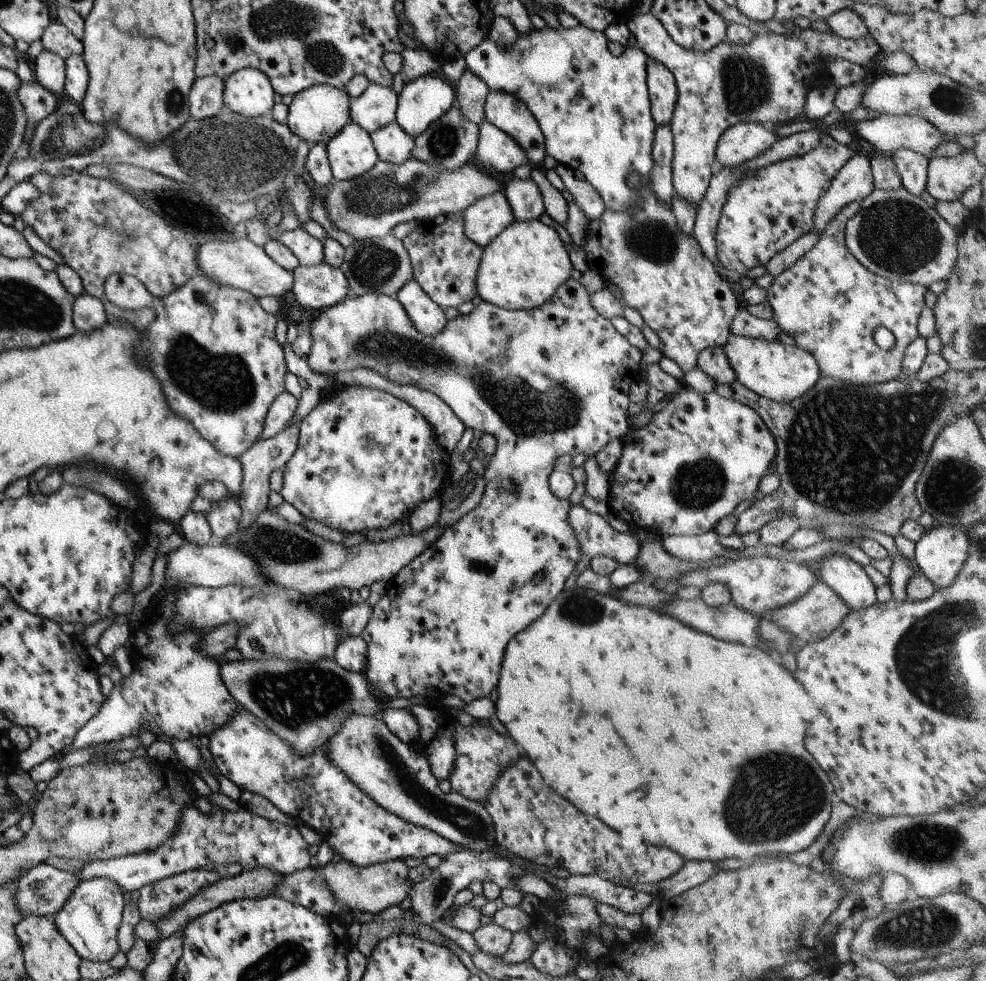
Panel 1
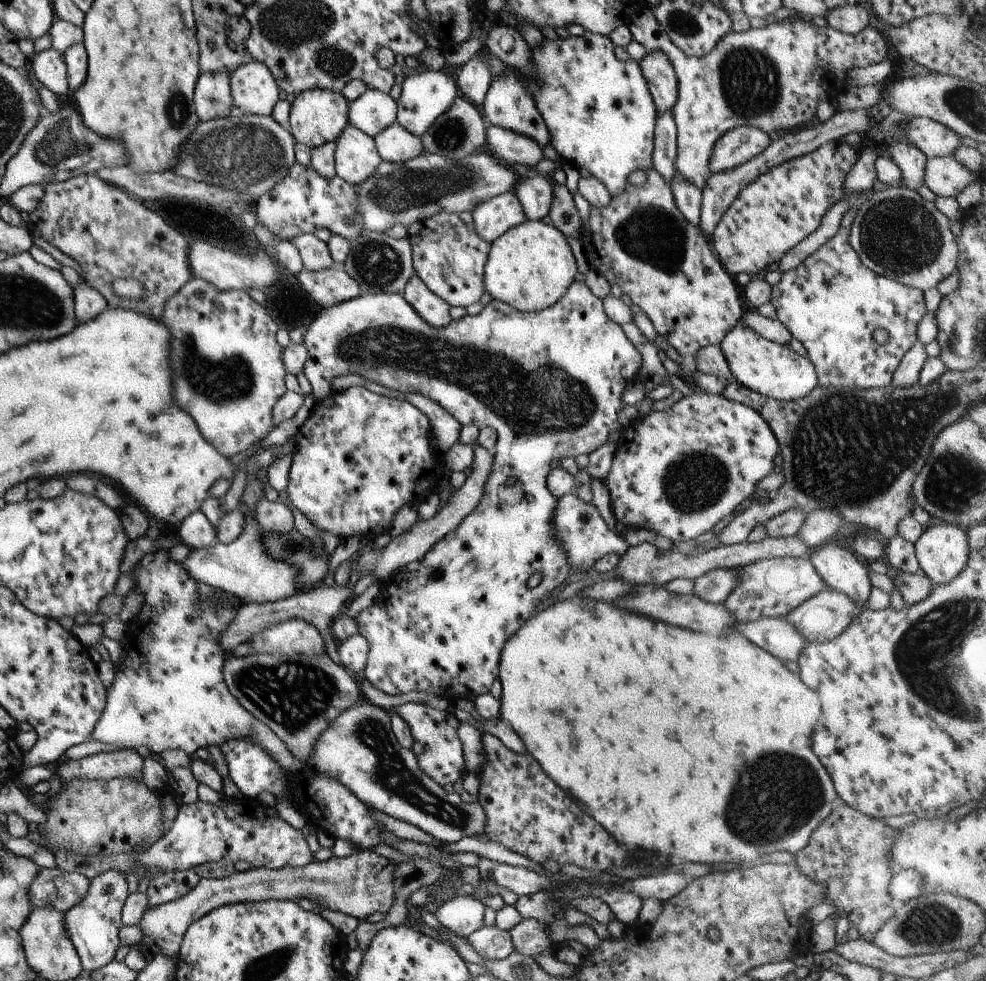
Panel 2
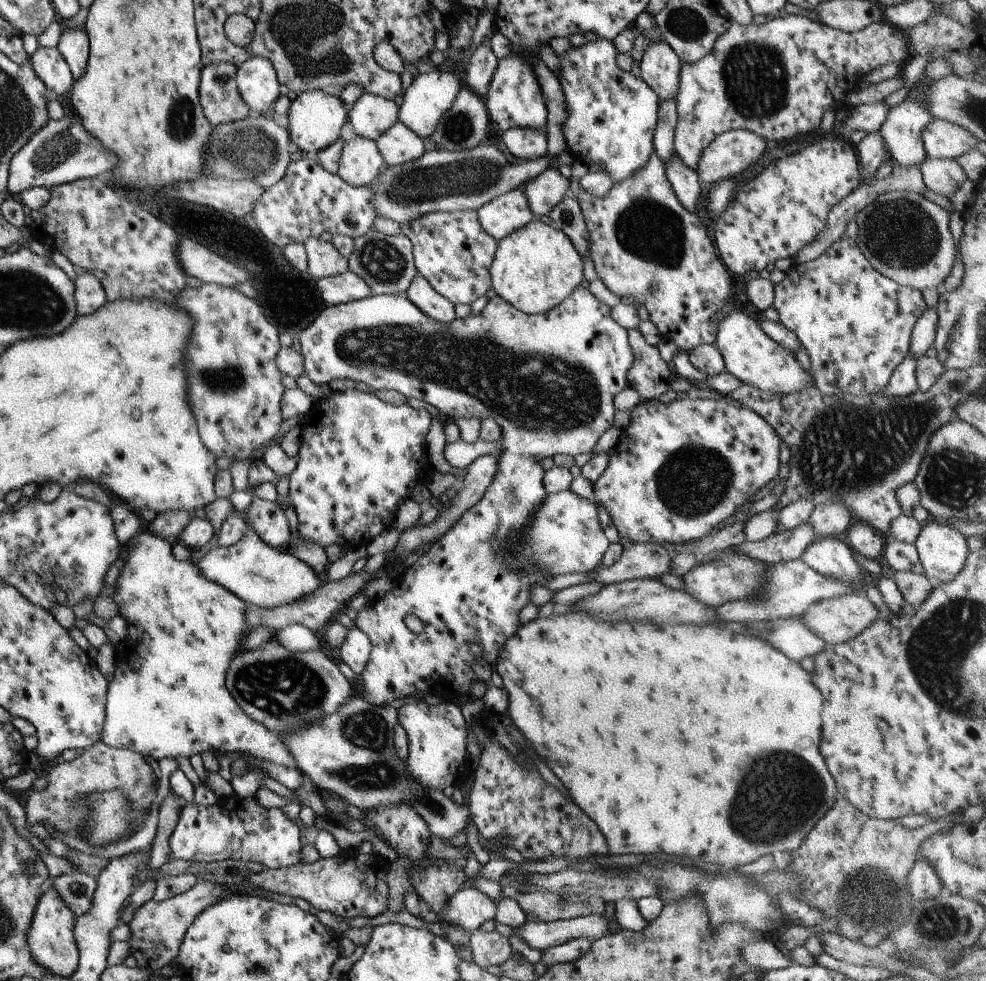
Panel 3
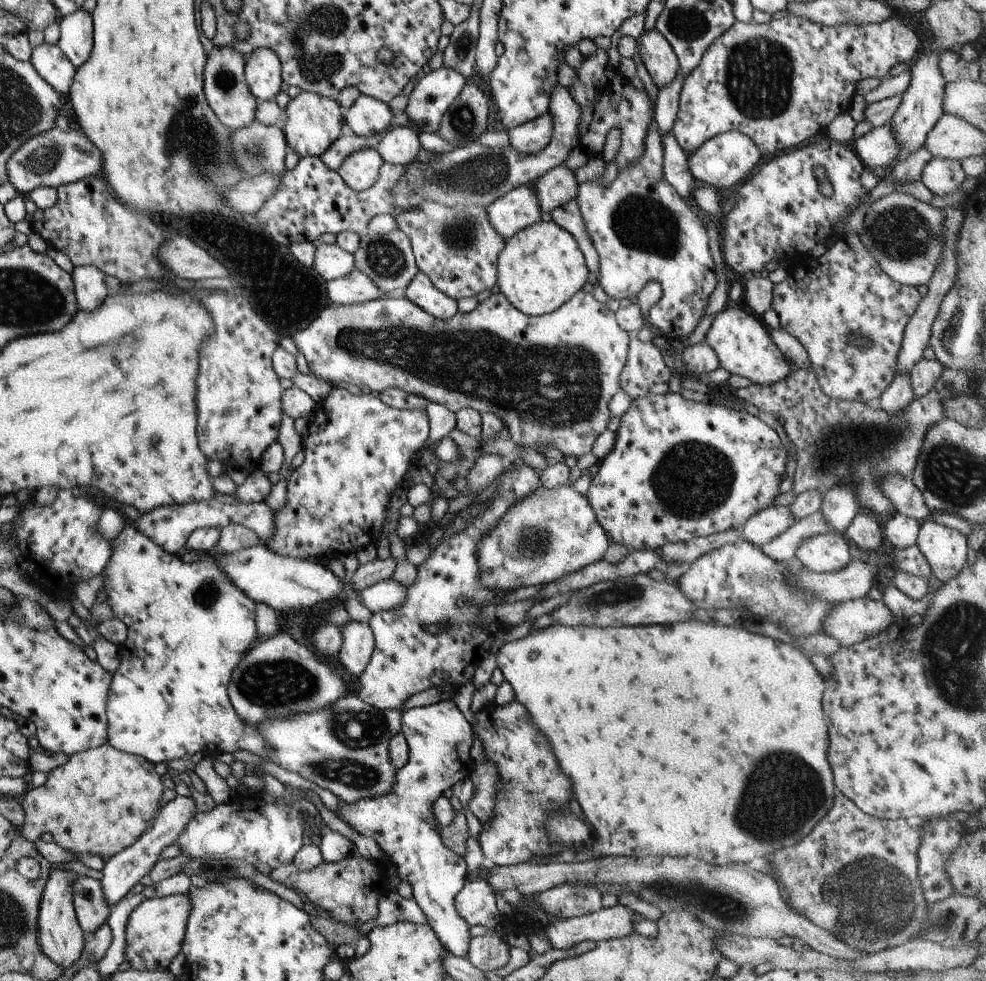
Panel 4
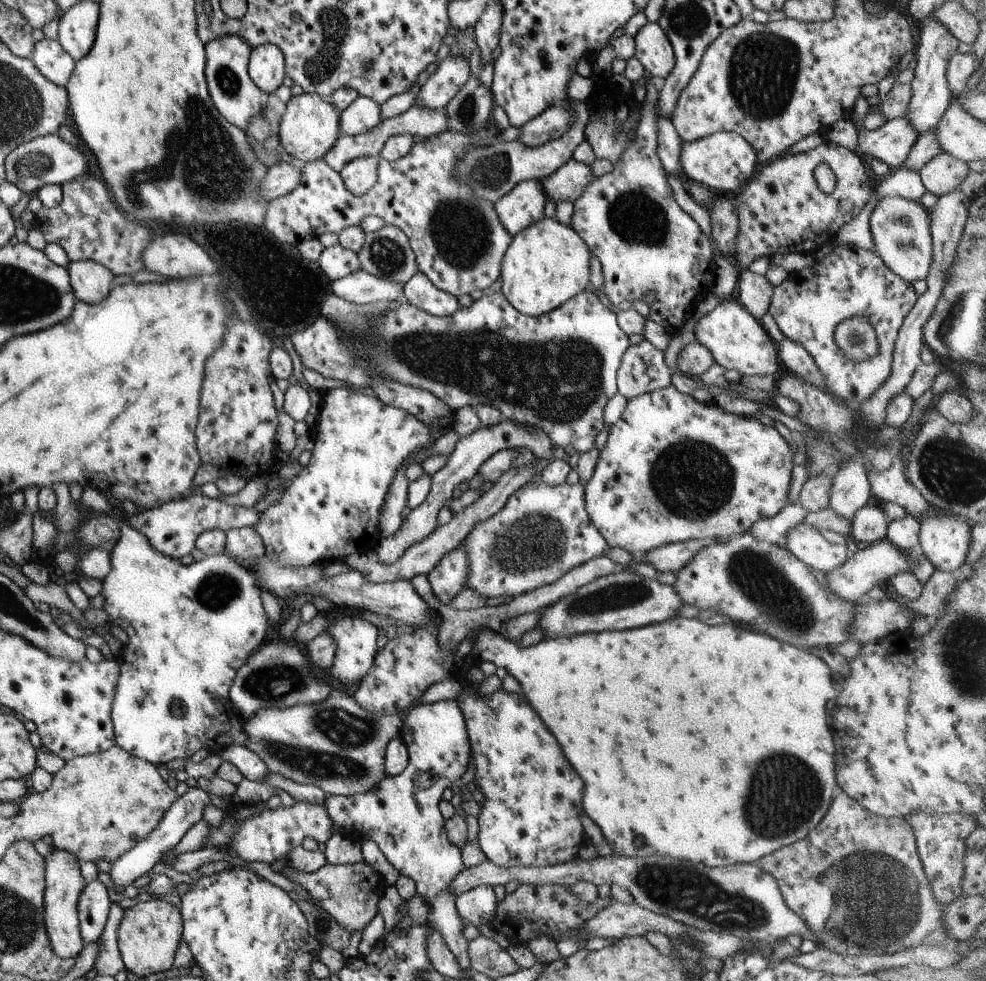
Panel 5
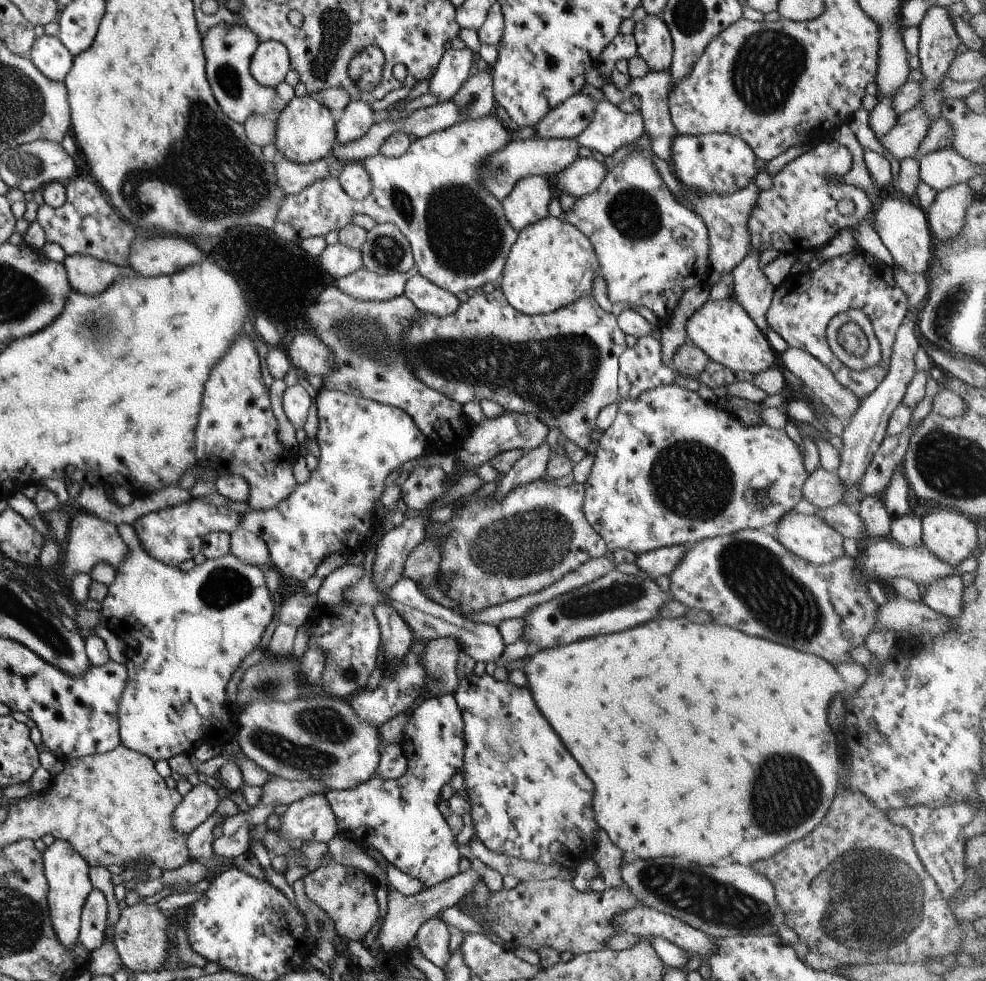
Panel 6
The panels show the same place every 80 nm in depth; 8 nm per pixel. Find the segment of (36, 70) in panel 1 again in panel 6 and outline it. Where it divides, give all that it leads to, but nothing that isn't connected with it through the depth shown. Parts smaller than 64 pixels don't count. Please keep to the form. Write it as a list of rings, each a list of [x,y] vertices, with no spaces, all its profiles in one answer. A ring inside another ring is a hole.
[[[45,34],[34,40],[27,58],[42,76],[55,82],[64,82],[73,62],[58,38]]]

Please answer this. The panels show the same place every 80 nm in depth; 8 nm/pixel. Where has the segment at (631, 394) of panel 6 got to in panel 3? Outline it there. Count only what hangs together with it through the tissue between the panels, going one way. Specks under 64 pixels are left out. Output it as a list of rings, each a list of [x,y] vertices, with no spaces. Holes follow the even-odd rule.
[[[629,329],[626,333],[633,357],[629,370],[624,374],[627,387],[635,389],[643,401],[657,399],[675,376],[661,359],[657,347],[645,343],[638,329]]]

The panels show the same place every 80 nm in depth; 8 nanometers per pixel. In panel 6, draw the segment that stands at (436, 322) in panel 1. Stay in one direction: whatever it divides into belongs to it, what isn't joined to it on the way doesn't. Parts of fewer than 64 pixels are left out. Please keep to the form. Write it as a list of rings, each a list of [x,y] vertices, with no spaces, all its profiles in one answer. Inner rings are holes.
[[[414,271],[406,278],[404,296],[423,315],[450,316],[459,307],[453,294],[431,284]]]

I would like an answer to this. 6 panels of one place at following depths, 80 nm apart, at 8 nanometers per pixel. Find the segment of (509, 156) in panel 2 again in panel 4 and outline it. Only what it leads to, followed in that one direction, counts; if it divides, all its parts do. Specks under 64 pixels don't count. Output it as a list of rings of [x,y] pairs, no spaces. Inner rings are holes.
[[[549,111],[544,112],[541,116],[529,122],[506,130],[509,145],[517,152],[522,152],[526,155],[539,152],[550,141],[552,126],[551,114],[549,114]]]

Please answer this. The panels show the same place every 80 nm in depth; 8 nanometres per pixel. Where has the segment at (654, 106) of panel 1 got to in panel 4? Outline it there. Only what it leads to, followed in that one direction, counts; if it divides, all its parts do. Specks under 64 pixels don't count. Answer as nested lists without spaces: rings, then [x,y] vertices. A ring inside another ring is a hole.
[[[654,28],[636,39],[637,54],[658,90],[678,73],[678,60],[669,43]]]

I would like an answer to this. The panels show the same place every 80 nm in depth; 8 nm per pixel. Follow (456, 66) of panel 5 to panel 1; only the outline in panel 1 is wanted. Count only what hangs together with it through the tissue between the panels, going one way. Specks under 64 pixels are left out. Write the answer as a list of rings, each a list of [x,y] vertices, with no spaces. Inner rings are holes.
[[[421,75],[397,88],[394,120],[415,138],[447,112],[454,98],[451,82],[439,76]]]

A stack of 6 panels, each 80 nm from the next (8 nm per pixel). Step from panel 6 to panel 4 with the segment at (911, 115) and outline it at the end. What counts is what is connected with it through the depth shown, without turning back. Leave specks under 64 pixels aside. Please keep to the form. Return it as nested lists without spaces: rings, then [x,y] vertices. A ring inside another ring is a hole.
[[[891,123],[873,127],[869,132],[863,133],[853,140],[852,147],[863,166],[869,169],[874,167],[890,169],[897,160],[900,160],[898,156],[900,148]]]

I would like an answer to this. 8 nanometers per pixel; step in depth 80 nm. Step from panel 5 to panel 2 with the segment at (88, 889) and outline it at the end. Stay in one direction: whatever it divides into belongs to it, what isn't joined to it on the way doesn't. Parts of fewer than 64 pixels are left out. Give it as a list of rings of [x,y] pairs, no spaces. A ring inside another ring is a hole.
[[[40,868],[40,873],[33,879],[28,890],[32,910],[49,905],[65,912],[79,904],[86,895],[89,883],[87,877],[77,872]]]

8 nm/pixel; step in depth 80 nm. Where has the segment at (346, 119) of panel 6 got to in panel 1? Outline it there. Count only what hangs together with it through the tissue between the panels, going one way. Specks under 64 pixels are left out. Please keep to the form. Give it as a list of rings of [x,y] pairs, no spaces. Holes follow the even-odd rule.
[[[368,83],[367,88],[359,96],[350,99],[350,120],[370,135],[394,121],[396,102],[396,87]]]

